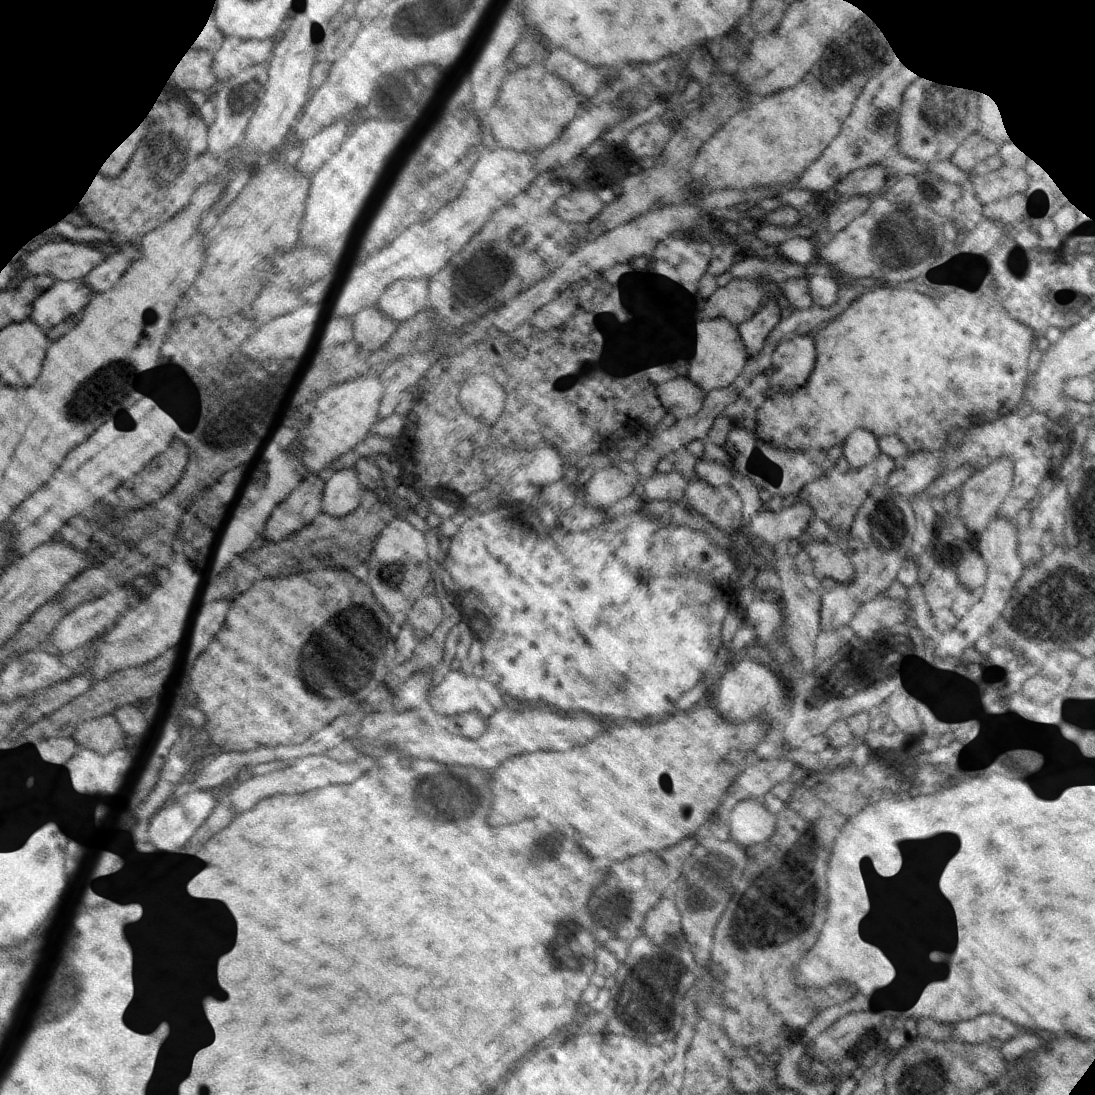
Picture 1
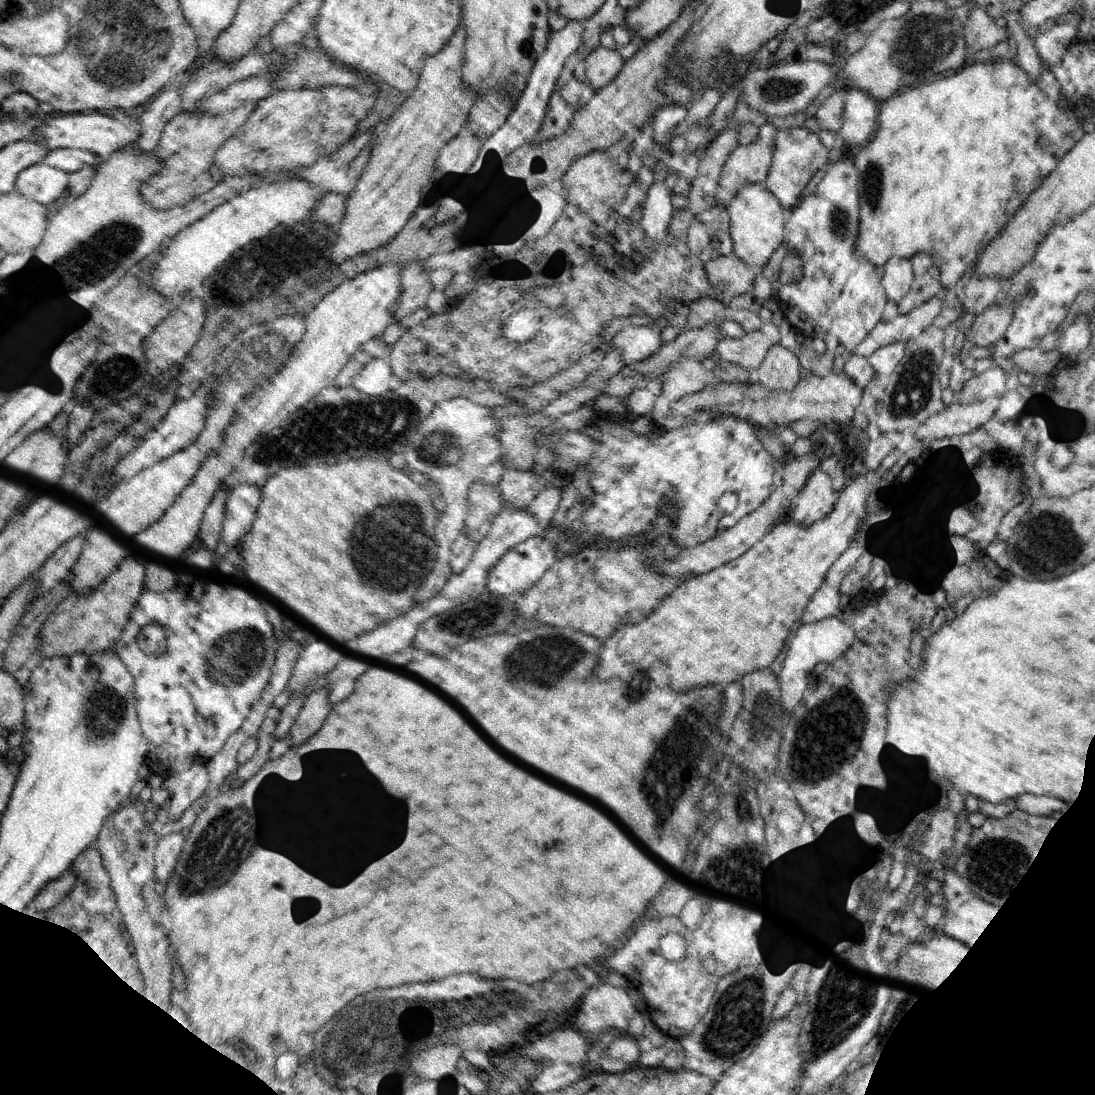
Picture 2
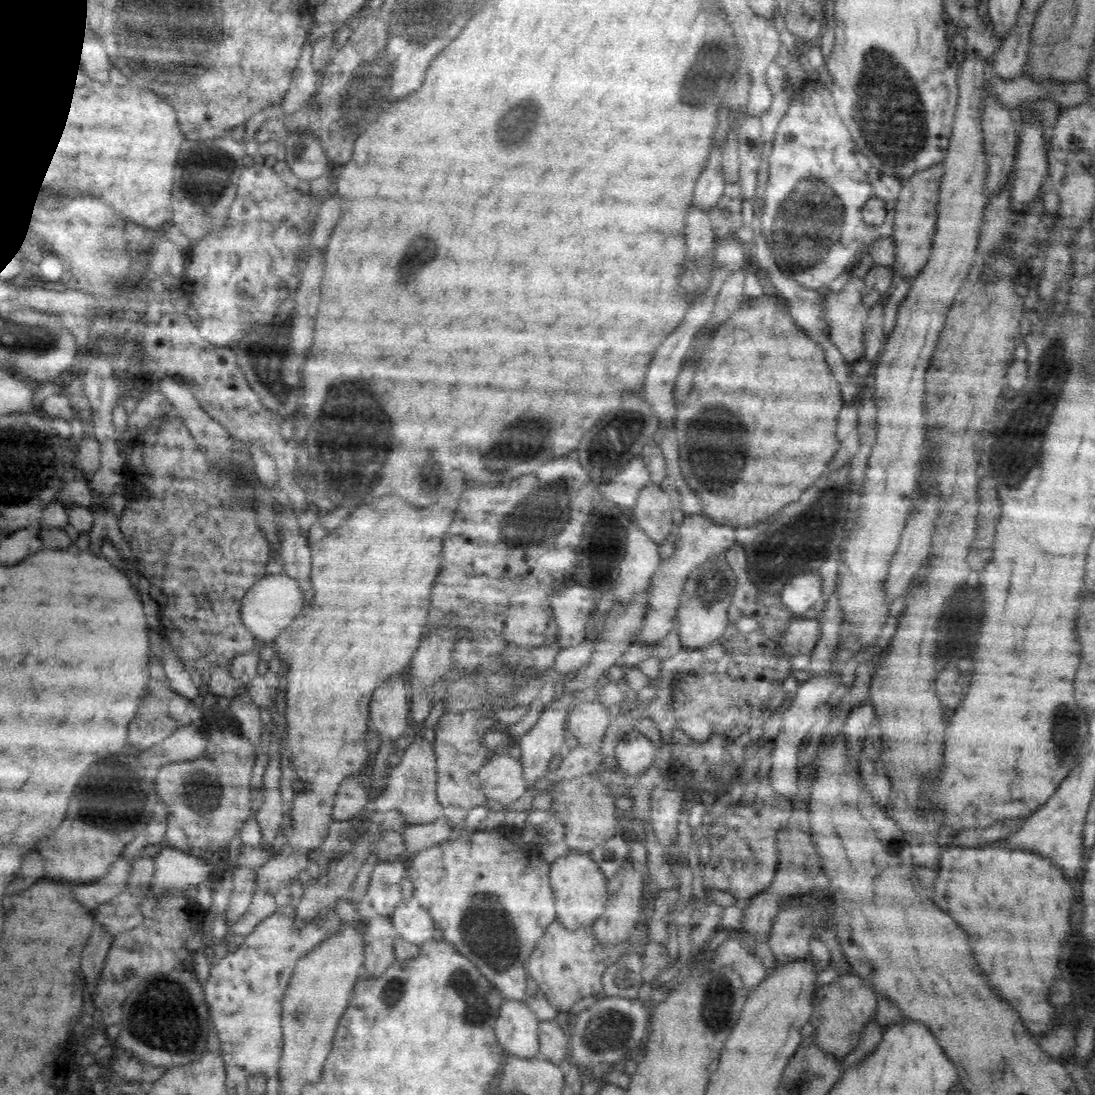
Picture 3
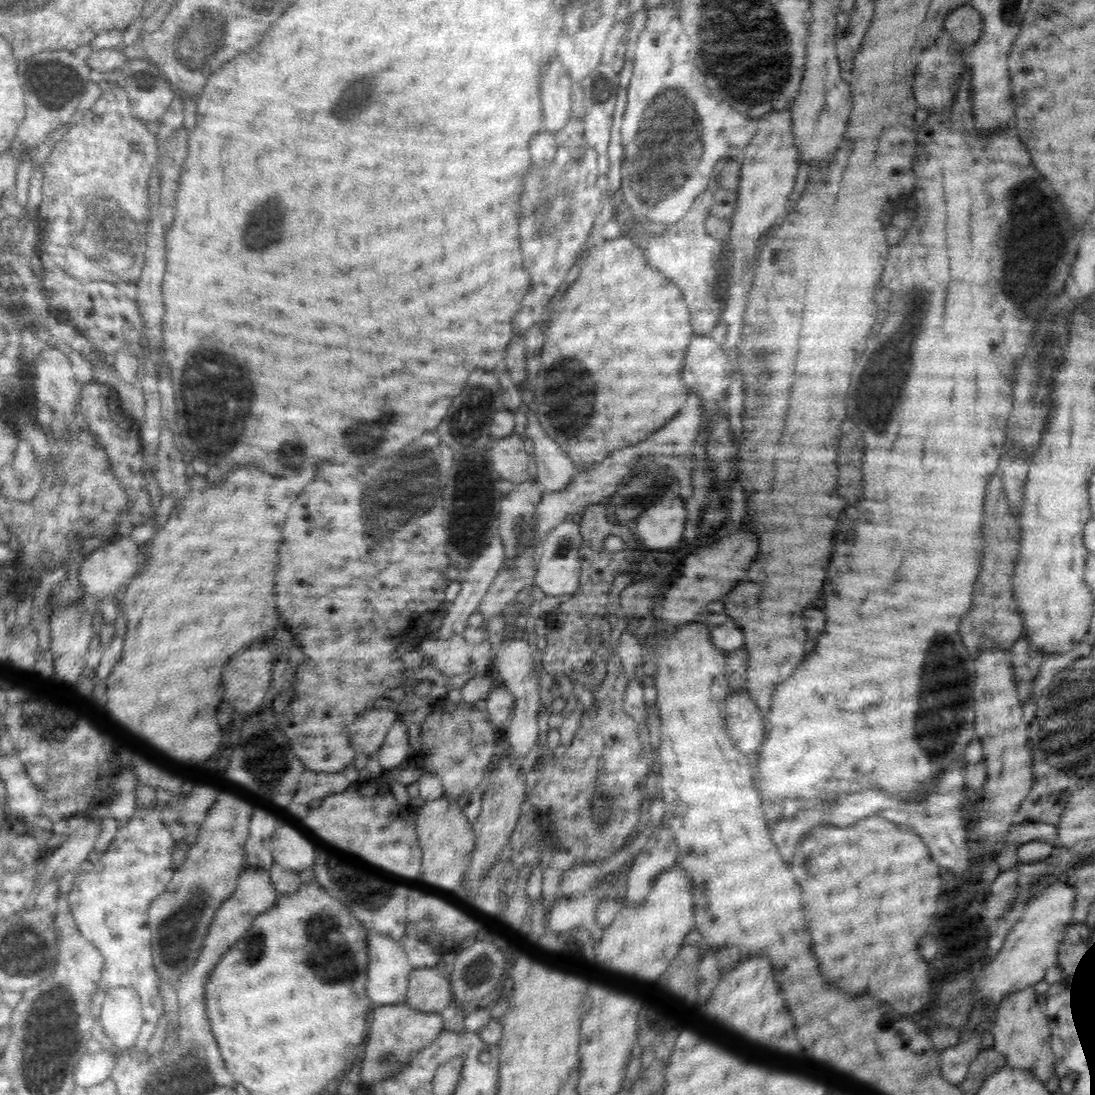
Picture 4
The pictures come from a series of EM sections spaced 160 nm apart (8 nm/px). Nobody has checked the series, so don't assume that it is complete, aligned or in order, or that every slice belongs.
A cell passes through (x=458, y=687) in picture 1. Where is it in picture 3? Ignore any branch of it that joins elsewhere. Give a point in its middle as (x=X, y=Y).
(x=623, y=491)

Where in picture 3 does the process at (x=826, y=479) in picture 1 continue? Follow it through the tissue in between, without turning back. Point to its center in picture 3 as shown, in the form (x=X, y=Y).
(x=381, y=935)

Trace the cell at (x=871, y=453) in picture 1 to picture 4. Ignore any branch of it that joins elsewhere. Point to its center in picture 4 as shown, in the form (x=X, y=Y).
(x=291, y=849)

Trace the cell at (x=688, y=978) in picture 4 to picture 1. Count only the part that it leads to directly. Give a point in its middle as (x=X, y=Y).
(x=535, y=102)

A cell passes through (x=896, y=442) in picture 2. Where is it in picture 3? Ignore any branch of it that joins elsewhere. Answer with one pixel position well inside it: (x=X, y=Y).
(x=351, y=802)

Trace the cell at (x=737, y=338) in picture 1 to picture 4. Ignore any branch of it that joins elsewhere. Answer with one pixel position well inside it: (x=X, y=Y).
(x=447, y=848)

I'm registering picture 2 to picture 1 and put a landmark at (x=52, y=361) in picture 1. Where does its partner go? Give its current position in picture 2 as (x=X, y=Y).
(x=62, y=226)

